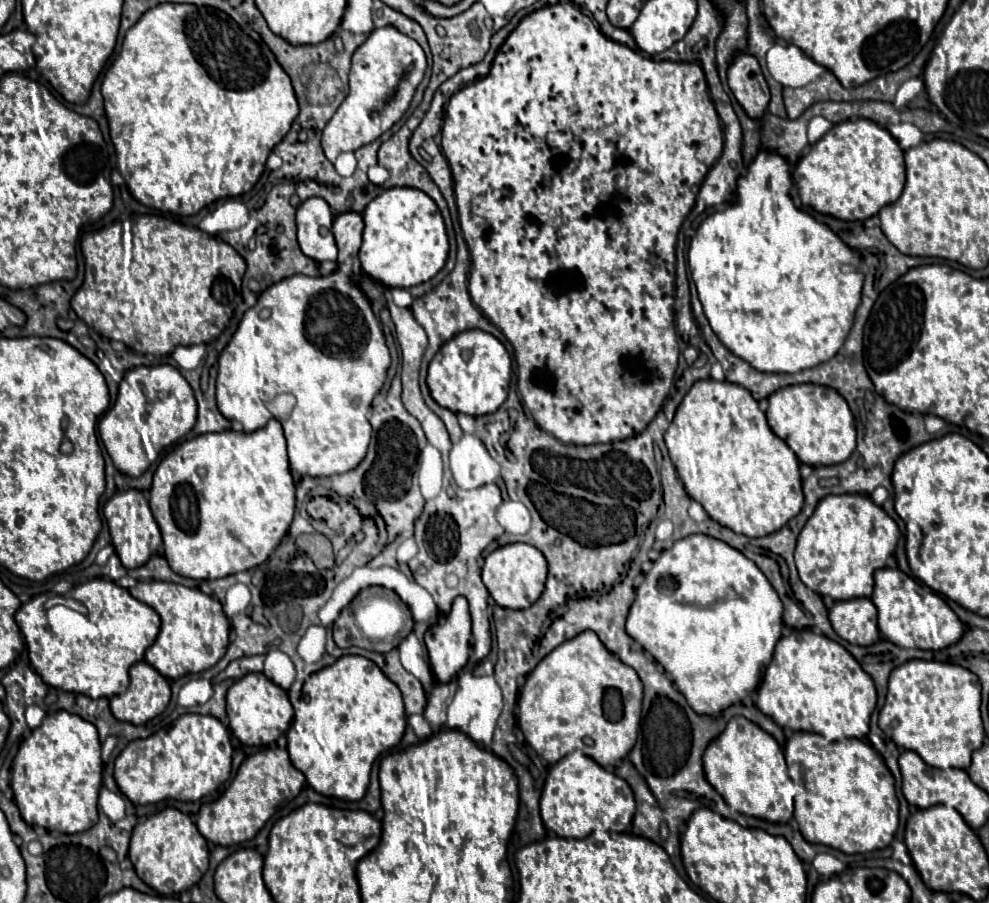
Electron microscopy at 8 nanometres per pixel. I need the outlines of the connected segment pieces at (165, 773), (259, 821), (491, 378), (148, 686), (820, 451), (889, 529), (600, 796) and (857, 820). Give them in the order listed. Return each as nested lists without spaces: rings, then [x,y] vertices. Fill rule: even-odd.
[[[182,714],[170,730],[160,730],[148,738],[132,740],[118,754],[114,778],[120,790],[134,804],[154,804],[166,798],[200,800],[212,794],[230,778],[232,744],[228,730],[214,716]]]
[[[264,748],[242,762],[230,786],[214,802],[206,802],[200,806],[196,814],[196,826],[202,836],[206,836],[206,840],[214,844],[234,846],[238,842],[246,842],[258,834],[258,830],[274,814],[276,806],[280,802],[296,798],[304,784],[306,778],[290,762],[286,748]]]
[[[466,330],[448,340],[428,366],[426,384],[432,398],[452,412],[464,412],[468,416],[484,416],[496,412],[508,398],[512,374],[512,360],[504,344],[488,332]],[[464,352],[470,352],[470,358],[464,360]]]
[[[136,662],[130,668],[130,686],[110,700],[118,720],[144,724],[162,714],[170,702],[170,682],[148,662]]]
[[[794,384],[776,390],[768,396],[768,424],[776,436],[798,456],[800,462],[808,466],[830,466],[844,462],[856,448],[856,426],[854,416],[846,400],[828,386],[820,384]]]
[[[864,494],[826,496],[802,528],[794,552],[800,580],[832,600],[870,598],[874,570],[884,568],[898,542],[898,524]]]
[[[572,752],[556,762],[548,772],[540,796],[540,815],[544,826],[562,838],[586,838],[596,828],[631,834],[634,796],[626,780],[604,770],[590,756]]]
[[[794,732],[788,742],[786,742],[786,748],[784,748],[784,754],[786,754],[786,764],[788,764],[788,774],[792,778],[792,782],[796,784],[796,798],[794,798],[794,818],[800,826],[800,832],[802,836],[812,842],[812,844],[826,844],[826,846],[832,846],[844,854],[858,854],[858,852],[870,852],[870,850],[880,850],[880,848],[886,848],[892,838],[894,838],[894,832],[898,828],[898,798],[896,798],[896,790],[894,790],[894,776],[892,772],[888,770],[888,766],[884,764],[882,756],[878,754],[878,750],[868,744],[866,740],[858,740],[858,738],[850,738],[850,740],[838,740],[838,742],[828,742],[824,736],[816,734],[816,732]]]

